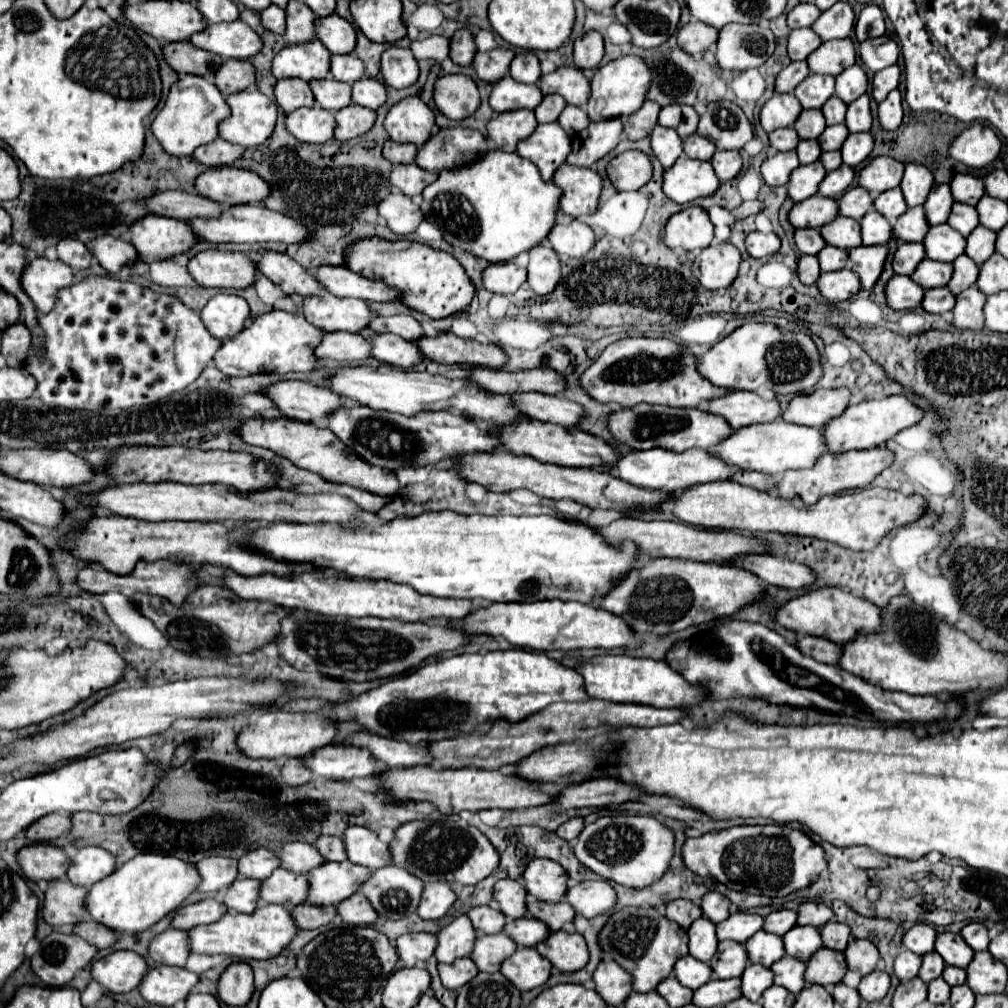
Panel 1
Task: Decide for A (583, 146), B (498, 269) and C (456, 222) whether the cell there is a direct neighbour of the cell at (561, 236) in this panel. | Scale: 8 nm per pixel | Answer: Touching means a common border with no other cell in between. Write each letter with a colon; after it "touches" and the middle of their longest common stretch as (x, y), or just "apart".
A: apart
B: apart
C: touches (551, 231)

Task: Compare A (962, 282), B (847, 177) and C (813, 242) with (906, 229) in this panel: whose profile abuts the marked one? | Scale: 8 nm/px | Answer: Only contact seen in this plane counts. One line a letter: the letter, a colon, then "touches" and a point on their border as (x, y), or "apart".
A: apart
B: apart
C: apart

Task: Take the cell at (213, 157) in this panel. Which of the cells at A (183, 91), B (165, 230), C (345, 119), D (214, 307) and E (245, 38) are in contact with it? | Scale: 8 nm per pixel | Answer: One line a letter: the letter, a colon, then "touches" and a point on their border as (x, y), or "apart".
A: touches (204, 144)
B: apart
C: apart
D: apart
E: apart

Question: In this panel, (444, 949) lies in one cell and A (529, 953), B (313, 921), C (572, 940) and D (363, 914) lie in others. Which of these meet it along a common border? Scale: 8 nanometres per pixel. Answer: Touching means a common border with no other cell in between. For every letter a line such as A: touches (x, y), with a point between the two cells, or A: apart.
A: apart
B: apart
C: apart
D: apart

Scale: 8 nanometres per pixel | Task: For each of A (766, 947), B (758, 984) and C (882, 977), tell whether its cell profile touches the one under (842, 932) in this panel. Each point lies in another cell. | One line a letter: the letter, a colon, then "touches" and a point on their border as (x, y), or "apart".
A: apart
B: apart
C: apart

